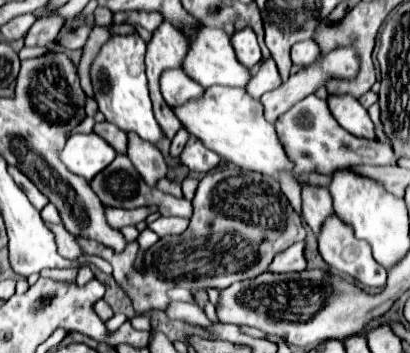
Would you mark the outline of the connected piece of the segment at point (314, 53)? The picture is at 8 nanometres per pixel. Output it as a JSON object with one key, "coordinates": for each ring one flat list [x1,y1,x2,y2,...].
{"coordinates":[[304,40,304,42,298,42,294,44,292,48,292,62,296,66,302,66,302,64,312,64,316,58,320,56,320,46,316,44,316,40]]}

